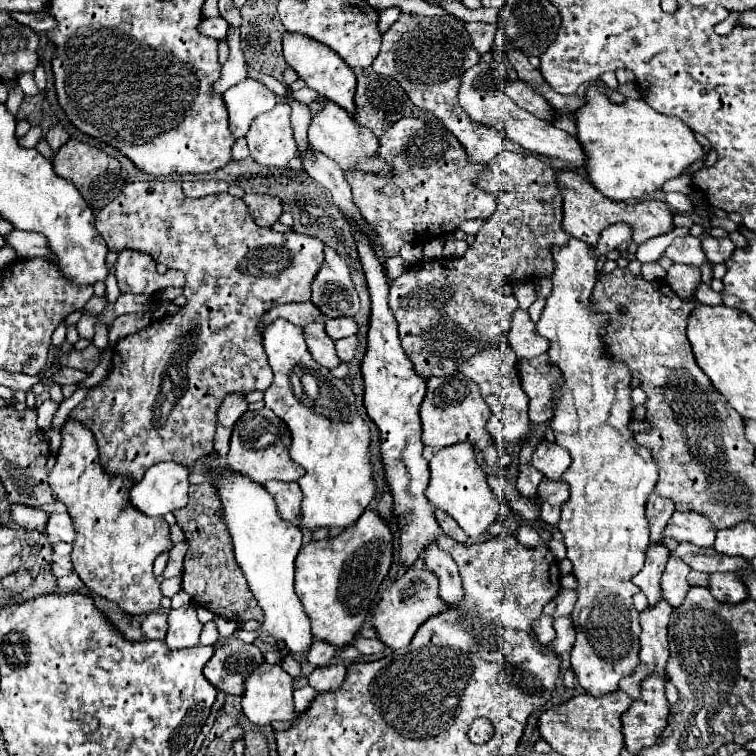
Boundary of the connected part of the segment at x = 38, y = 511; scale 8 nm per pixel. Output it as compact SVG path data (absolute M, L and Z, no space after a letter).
M12 506L12 520L26 528L26 530L38 530L38 532L44 532L46 524L48 524L48 518L50 514L44 512L42 508L32 508L32 506Z

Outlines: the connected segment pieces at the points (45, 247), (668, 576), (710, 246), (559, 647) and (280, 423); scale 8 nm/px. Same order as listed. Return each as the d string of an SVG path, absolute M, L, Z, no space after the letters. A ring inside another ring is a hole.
M12 230L8 234L8 244L16 250L18 258L44 258L48 260L52 256L50 244L46 236L34 234L34 232L24 232L24 230Z
M670 558L668 564L666 564L666 570L662 574L662 588L664 588L664 600L676 608L684 602L688 590L690 590L690 584L686 580L688 576L688 566L682 562L682 560L676 560L676 558Z
M706 236L706 238L702 240L702 244L704 244L704 252L706 252L706 256L708 256L708 260L710 260L712 264L726 262L726 260L734 254L734 250L736 250L734 242L732 242L728 236L726 236L726 238Z
M562 616L562 618L554 618L554 630L556 630L556 640L550 644L550 650L556 652L556 656L568 652L576 640L576 630L572 624L570 616Z
M268 408L244 412L240 420L234 426L232 438L230 438L230 452L228 452L228 464L234 472L240 472L248 476L250 480L264 484L266 480L282 480L282 482L296 482L300 476L304 476L304 470L292 462L288 450L292 444L292 436L284 420L280 420L274 412Z

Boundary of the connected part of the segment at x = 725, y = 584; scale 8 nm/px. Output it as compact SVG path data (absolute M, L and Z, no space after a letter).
M712 574L708 588L720 602L736 604L748 598L748 588L736 574Z

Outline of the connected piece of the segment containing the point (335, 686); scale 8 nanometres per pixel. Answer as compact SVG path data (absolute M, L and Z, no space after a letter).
M330 664L324 668L316 668L308 682L316 692L336 692L342 688L346 676L346 668L342 664Z

